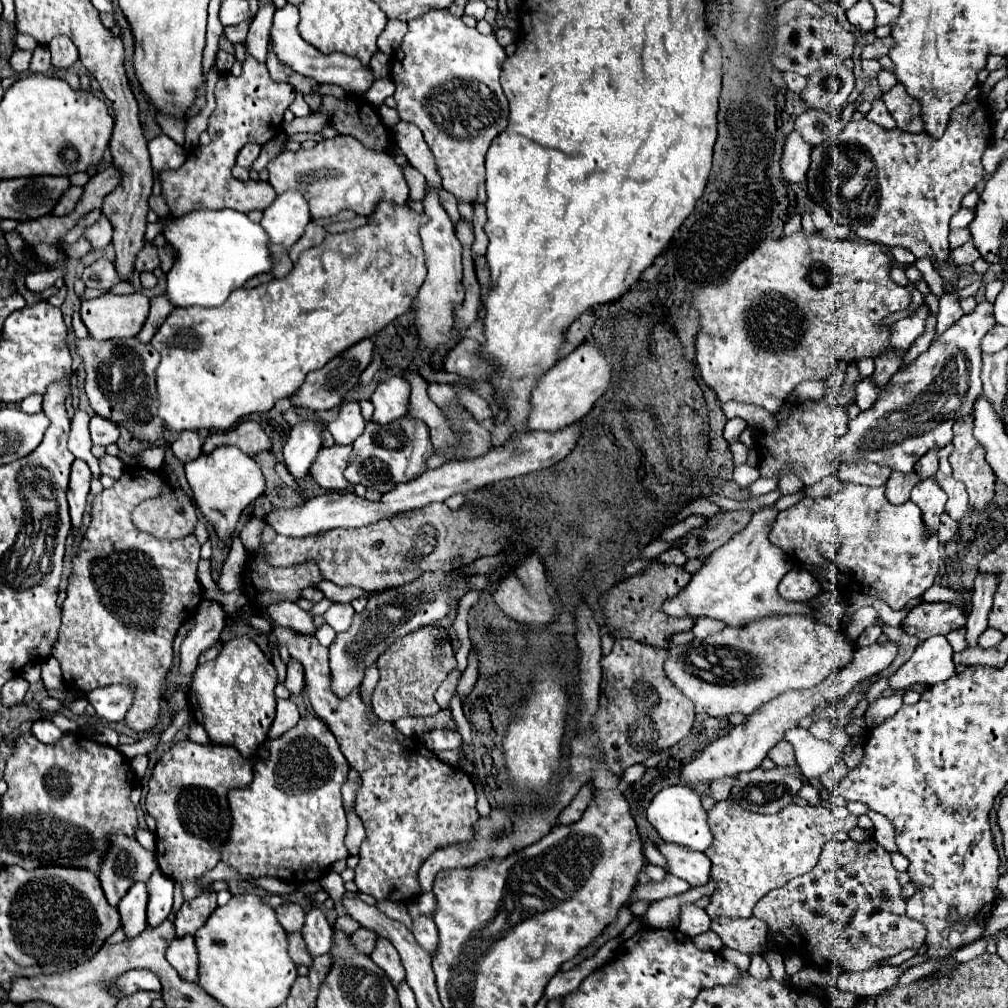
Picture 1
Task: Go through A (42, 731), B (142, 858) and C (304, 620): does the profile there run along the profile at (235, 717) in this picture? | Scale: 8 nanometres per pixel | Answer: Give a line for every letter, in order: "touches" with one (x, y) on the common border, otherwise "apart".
A: apart
B: apart
C: apart

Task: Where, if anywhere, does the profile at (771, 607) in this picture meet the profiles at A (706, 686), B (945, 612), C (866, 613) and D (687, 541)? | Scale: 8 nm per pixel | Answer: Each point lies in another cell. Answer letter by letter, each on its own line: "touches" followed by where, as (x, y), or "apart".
A: touches (788, 613)
B: touches (903, 619)
C: touches (858, 610)
D: touches (730, 537)

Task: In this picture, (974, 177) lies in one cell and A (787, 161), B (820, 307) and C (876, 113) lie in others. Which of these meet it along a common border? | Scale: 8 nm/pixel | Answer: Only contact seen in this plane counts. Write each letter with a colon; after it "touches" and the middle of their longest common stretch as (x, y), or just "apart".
A: touches (809, 165)
B: touches (873, 242)
C: touches (879, 124)

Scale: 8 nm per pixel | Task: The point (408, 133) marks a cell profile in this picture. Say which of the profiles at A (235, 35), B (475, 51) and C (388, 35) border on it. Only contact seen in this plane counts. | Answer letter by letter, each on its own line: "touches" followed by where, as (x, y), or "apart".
A: apart
B: touches (428, 148)
C: apart

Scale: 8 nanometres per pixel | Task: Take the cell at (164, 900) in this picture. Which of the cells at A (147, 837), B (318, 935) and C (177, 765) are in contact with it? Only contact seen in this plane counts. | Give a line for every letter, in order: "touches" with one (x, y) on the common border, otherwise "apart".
A: apart
B: apart
C: touches (166, 875)

